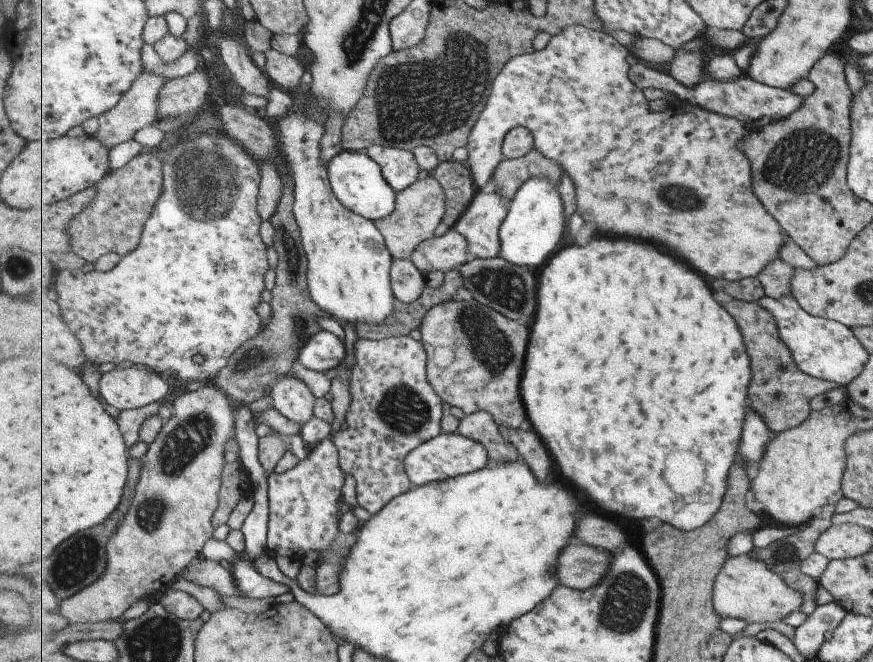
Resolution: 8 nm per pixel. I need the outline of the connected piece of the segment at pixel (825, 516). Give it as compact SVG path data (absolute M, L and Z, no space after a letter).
M826 505L820 512L821 516L808 520L807 524L799 527L798 532L774 541L765 548L756 548L756 550L750 554L754 557L763 559L771 567L772 571L782 574L792 589L800 590L800 593L802 594L802 605L800 611L806 615L809 613L816 613L817 607L815 606L813 599L814 595L817 594L817 586L819 584L815 579L807 578L807 576L800 571L800 565L807 556L815 553L815 544L819 535L821 535L826 528L831 526L831 521L829 521L829 519L833 513L834 505Z

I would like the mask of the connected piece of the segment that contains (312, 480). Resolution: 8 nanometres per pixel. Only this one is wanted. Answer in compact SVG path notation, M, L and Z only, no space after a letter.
M325 439L308 451L306 459L284 473L268 478L270 517L268 520L268 553L276 557L300 560L307 552L319 552L333 546L335 536L341 532L339 502L342 499L341 468L338 448L331 439Z

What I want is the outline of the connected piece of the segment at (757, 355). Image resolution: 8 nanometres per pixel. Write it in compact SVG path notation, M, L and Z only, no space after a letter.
M734 299L729 303L723 303L723 306L740 324L740 329L746 338L748 353L752 358L754 380L750 387L750 409L759 413L767 426L776 434L798 427L808 417L808 402L814 396L823 394L837 385L816 379L799 370L793 351L781 338L778 320L761 303Z

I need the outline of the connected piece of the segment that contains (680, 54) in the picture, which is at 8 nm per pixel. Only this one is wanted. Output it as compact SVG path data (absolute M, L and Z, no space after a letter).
M682 48L678 49L677 55L674 58L674 62L669 64L668 73L671 74L671 76L674 76L684 85L687 85L688 87L694 87L708 77L706 74L706 67L703 67L703 56L701 56L701 53L703 52L706 53L706 51L696 51L695 53L690 53Z

